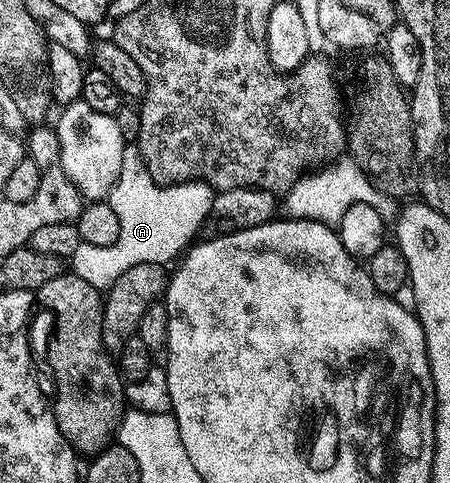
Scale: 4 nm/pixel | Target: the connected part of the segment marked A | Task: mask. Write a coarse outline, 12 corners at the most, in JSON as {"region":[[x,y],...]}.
{"region":[[127,146],[108,196],[120,241],[81,243],[69,270],[105,292],[132,265],[173,264],[215,194],[169,185]]}

